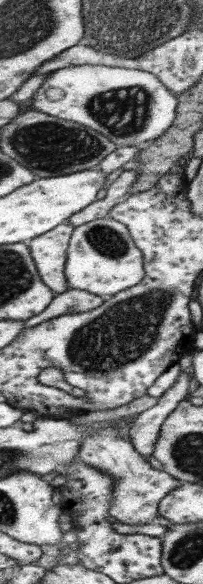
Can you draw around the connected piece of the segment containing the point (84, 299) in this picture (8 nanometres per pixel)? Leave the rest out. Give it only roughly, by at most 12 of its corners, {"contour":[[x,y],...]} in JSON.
{"contour":[[71,288],[56,295],[43,313],[24,322],[37,327],[67,313],[88,312],[107,298]]}

